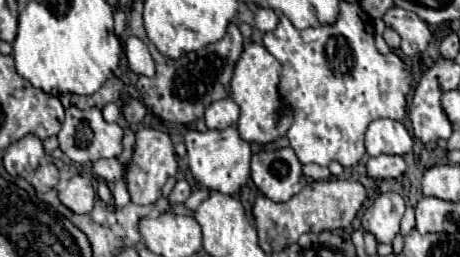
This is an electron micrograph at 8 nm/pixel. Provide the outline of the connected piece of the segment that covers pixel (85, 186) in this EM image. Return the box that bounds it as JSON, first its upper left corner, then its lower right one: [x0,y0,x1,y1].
[60,175,96,215]

